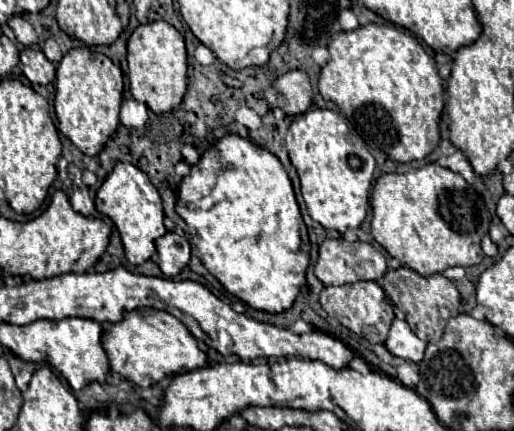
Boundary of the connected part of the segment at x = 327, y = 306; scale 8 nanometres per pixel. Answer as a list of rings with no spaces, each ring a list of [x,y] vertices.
[[[358,281],[352,285],[340,285],[340,287],[326,287],[320,293],[320,303],[326,313],[334,313],[340,323],[348,329],[352,329],[358,335],[366,335],[370,343],[384,343],[390,323],[394,319],[392,305],[386,303],[384,289],[374,281]]]

